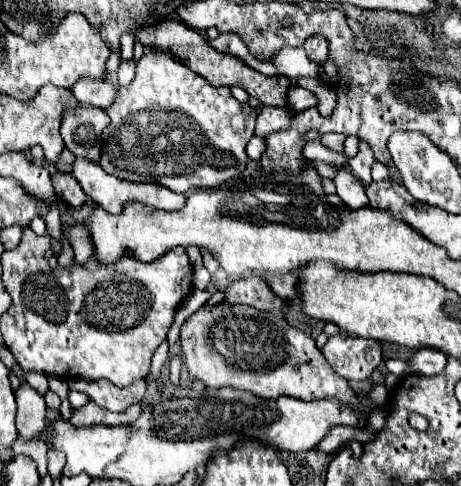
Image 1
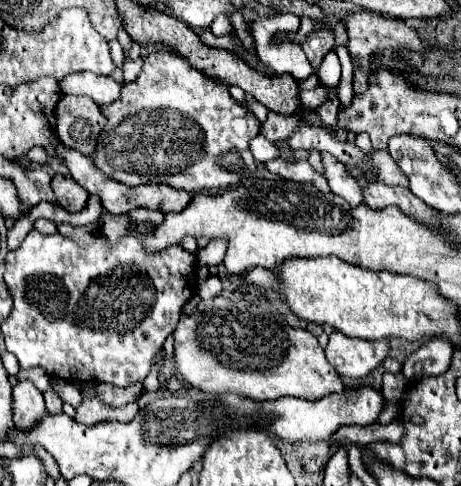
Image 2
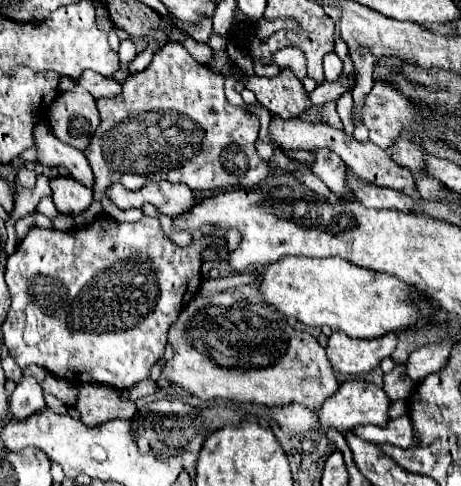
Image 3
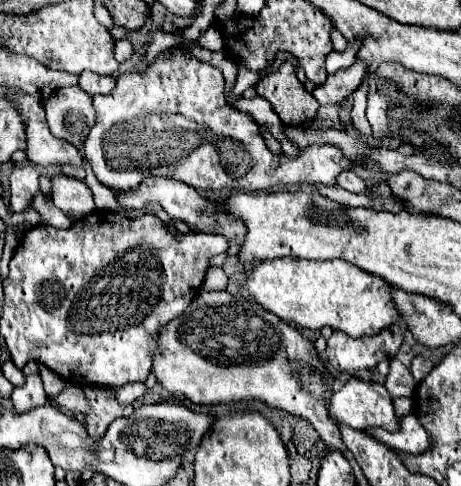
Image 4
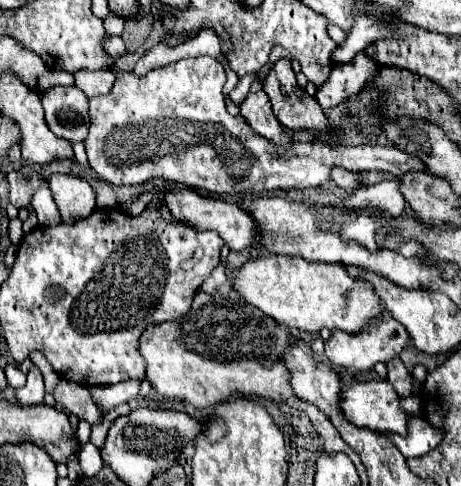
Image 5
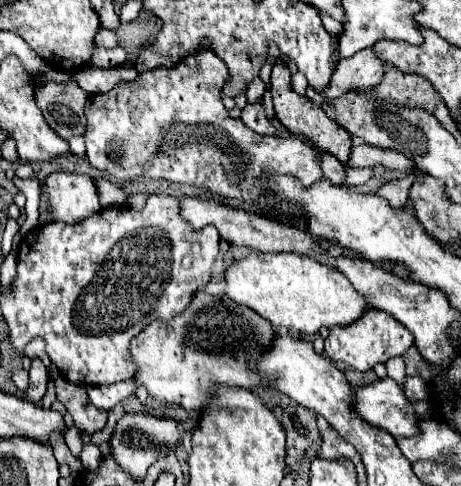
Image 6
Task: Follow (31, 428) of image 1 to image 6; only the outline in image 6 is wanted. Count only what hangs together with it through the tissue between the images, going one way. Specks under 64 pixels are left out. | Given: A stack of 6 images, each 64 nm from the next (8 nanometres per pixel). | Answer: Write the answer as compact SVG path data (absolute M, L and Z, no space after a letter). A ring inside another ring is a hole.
M34 360L30 368L30 386L24 390L26 398L30 402L40 402L46 392L46 382L48 382L48 376L46 376L44 364L40 360Z

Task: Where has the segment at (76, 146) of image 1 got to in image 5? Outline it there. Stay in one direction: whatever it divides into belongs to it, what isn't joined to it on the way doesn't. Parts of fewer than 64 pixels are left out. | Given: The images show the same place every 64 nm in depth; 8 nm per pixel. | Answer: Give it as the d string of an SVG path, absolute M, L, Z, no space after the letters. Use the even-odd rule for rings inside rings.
M76 86L50 88L42 96L48 128L68 142L84 142L88 136L88 96Z

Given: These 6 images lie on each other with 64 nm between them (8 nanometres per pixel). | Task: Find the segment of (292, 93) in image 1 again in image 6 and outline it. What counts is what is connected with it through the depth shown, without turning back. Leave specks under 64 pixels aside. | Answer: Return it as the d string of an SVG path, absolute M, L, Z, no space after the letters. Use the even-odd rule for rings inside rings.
M370 48L360 50L356 56L340 60L336 64L328 88L320 94L322 102L326 104L352 90L374 88L382 80L382 76L384 76L384 62Z

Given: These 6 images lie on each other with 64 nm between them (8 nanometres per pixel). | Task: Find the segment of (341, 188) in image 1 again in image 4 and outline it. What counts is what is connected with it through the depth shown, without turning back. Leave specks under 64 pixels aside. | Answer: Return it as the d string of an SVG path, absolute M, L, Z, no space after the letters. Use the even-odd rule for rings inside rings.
M176 50L174 54L158 54L158 58L144 72L128 72L118 76L118 84L108 96L94 96L96 124L84 142L84 156L90 162L94 176L100 184L108 188L138 190L138 186L150 176L166 176L172 180L182 180L196 190L266 190L272 186L294 186L294 184L336 184L336 176L352 164L346 156L340 156L338 148L332 146L312 146L300 152L296 160L288 156L274 156L264 138L260 136L260 126L250 114L240 112L226 102L222 72L194 56Z

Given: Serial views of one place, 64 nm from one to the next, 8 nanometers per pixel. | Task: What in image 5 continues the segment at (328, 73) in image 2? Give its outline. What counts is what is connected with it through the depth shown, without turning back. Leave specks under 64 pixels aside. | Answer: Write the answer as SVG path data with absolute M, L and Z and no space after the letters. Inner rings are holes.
M356 12L354 14L354 26L352 30L348 32L348 38L342 46L338 46L334 52L332 52L332 62L334 64L348 64L358 52L362 52L372 40L378 40L378 38L388 38L390 36L390 28L386 24L380 26L378 20L370 18L368 14L362 14L362 12Z

